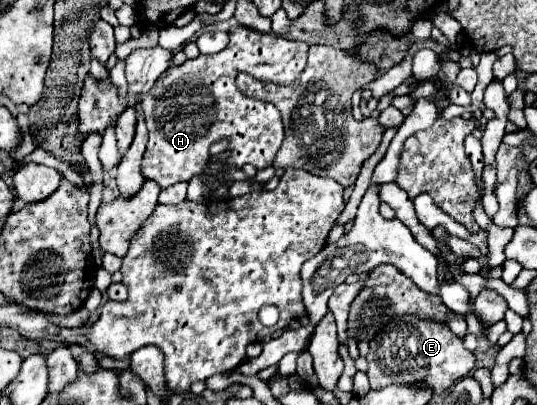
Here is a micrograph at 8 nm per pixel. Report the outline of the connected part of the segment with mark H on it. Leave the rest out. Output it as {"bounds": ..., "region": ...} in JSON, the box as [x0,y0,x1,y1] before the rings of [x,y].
{"bounds":[141,25,307,189],"region":[[[233,25],[227,49],[215,55],[187,59],[181,67],[171,67],[163,77],[159,77],[151,93],[141,97],[149,131],[149,143],[143,157],[145,179],[153,179],[161,189],[165,189],[181,181],[191,181],[191,177],[199,175],[211,189],[217,189],[223,181],[219,179],[219,173],[207,173],[207,167],[211,163],[209,147],[221,139],[229,141],[229,155],[221,159],[223,171],[229,167],[241,169],[245,163],[251,163],[257,169],[269,167],[285,137],[279,109],[267,101],[245,97],[235,85],[235,77],[241,71],[253,69],[253,77],[257,79],[287,83],[291,75],[293,79],[299,77],[305,67],[307,49],[307,43]]]}

